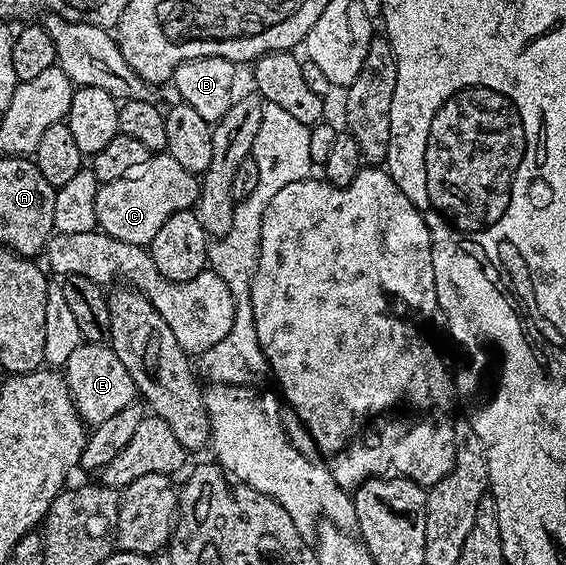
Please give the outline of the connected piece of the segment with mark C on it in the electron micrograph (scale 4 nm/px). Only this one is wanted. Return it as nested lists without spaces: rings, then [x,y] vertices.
[[[166,151],[156,153],[151,162],[129,177],[102,182],[97,191],[96,226],[121,243],[150,246],[169,215],[191,209],[199,200],[200,178],[185,171]]]

